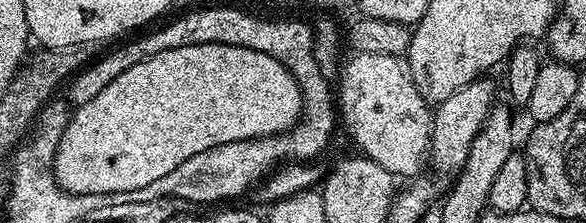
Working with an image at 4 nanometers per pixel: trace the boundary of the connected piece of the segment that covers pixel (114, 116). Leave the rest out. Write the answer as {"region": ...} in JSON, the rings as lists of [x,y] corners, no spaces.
{"region":[[[200,43],[188,47],[172,47],[160,51],[154,57],[143,61],[135,61],[128,71],[116,75],[100,95],[89,100],[84,106],[73,110],[67,129],[63,131],[58,149],[52,154],[52,168],[58,186],[70,193],[124,193],[129,194],[140,187],[148,187],[148,183],[156,183],[156,179],[164,179],[168,171],[176,171],[184,159],[192,159],[192,155],[200,155],[200,151],[208,151],[212,147],[220,147],[224,143],[237,141],[255,141],[258,137],[273,137],[280,133],[288,133],[298,124],[302,116],[302,89],[296,79],[286,70],[283,61],[272,59],[272,55],[264,55],[264,51],[256,51],[248,47],[232,47],[224,43]]]}

